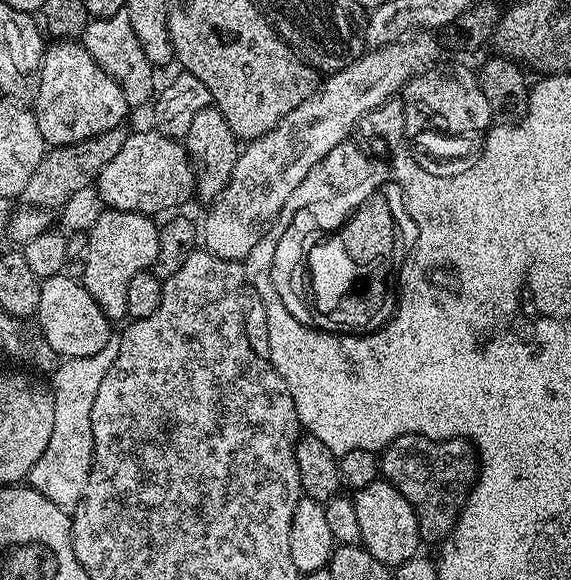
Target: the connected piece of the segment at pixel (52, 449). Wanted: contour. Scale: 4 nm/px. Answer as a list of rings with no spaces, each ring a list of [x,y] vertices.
[[[110,337],[107,345],[99,349],[99,353],[91,353],[91,357],[75,357],[58,362],[51,375],[55,429],[51,429],[51,441],[47,441],[43,457],[39,457],[39,461],[35,461],[35,465],[29,470],[27,483],[43,497],[47,497],[47,501],[59,505],[59,509],[67,513],[77,510],[89,484],[89,474],[93,471],[91,405],[95,405],[95,397],[99,393],[99,385],[103,385],[103,377],[107,377],[111,365],[115,365],[115,357],[119,357],[120,344],[120,338]]]

